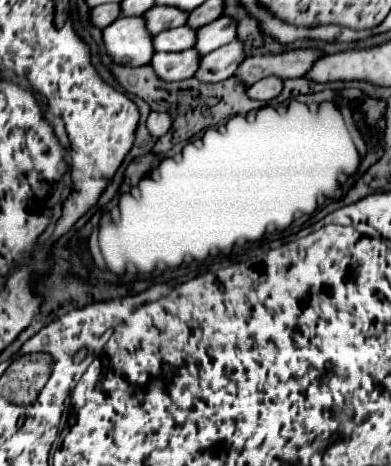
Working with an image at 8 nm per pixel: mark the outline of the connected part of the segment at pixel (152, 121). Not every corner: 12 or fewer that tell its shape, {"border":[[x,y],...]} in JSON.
{"border":[[153,111],[147,119],[151,135],[161,137],[171,129],[171,115]]}

